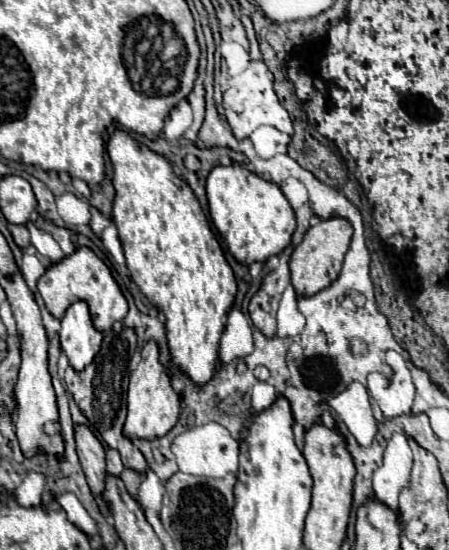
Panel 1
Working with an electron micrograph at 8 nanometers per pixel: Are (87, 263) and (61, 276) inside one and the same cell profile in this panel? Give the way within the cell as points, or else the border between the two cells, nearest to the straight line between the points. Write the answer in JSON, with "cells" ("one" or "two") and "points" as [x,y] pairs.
{"cells":"one","points":[[73,266]]}

